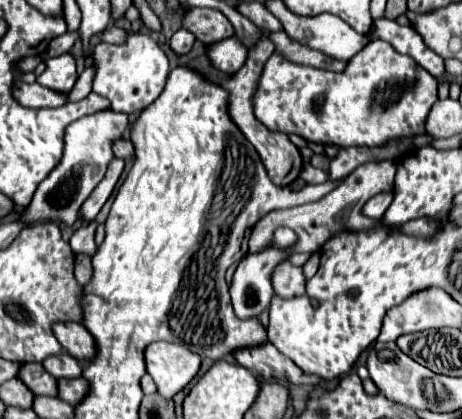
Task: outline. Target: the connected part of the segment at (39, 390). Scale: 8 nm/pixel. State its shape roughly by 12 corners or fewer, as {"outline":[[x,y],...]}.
{"outline":[[24,363],[20,381],[36,395],[58,397],[42,363]]}

